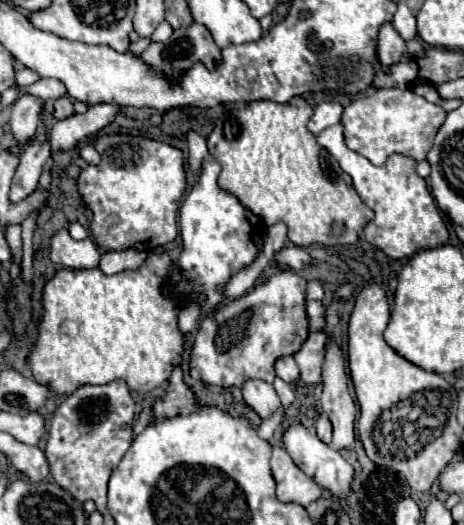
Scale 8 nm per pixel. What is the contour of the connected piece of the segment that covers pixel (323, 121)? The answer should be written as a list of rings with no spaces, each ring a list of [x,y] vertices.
[[[322,102],[314,108],[314,116],[308,122],[308,130],[314,135],[320,134],[324,128],[338,124],[340,116],[342,116],[342,104],[340,102]]]

